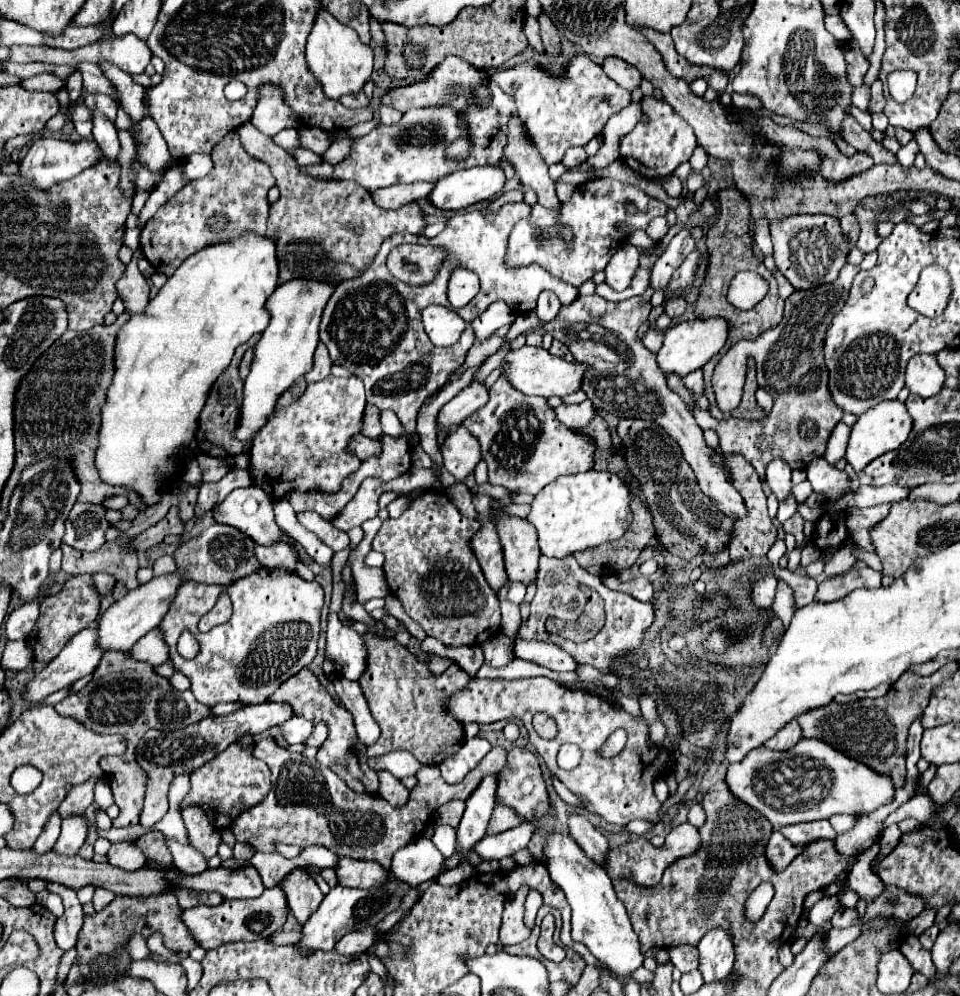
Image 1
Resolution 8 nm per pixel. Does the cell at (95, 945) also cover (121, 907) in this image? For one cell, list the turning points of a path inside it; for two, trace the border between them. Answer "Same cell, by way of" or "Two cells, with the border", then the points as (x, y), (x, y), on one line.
Same cell, by way of (101, 947), (117, 916)

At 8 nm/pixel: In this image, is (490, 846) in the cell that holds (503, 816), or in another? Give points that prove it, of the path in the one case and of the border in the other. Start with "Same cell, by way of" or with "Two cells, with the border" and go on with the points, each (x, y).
Two cells, with the border (487, 835), (498, 835), (499, 833), (504, 833), (505, 831), (511, 830), (512, 828), (518, 827), (524, 820)

